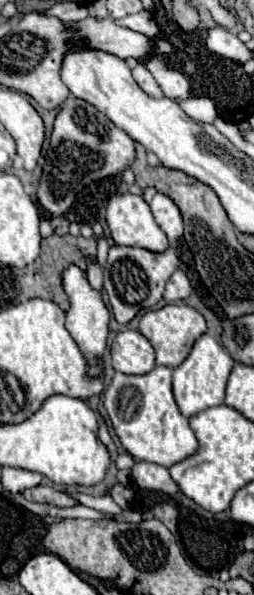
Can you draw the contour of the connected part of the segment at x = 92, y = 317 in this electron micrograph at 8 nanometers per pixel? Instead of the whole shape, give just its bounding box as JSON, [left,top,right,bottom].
[62,264,110,378]

